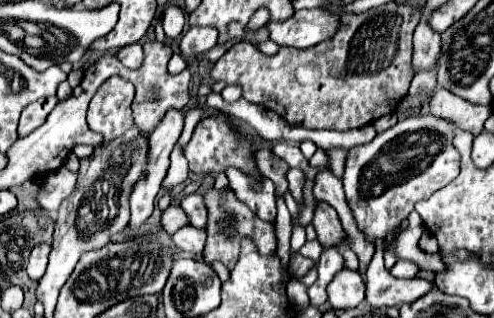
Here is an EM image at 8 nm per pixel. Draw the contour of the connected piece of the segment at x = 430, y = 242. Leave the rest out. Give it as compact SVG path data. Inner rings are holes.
M424 231L424 233L422 233L418 247L420 247L420 251L424 251L424 253L436 253L436 251L438 251L438 243L436 243L436 237L432 235L432 231Z

